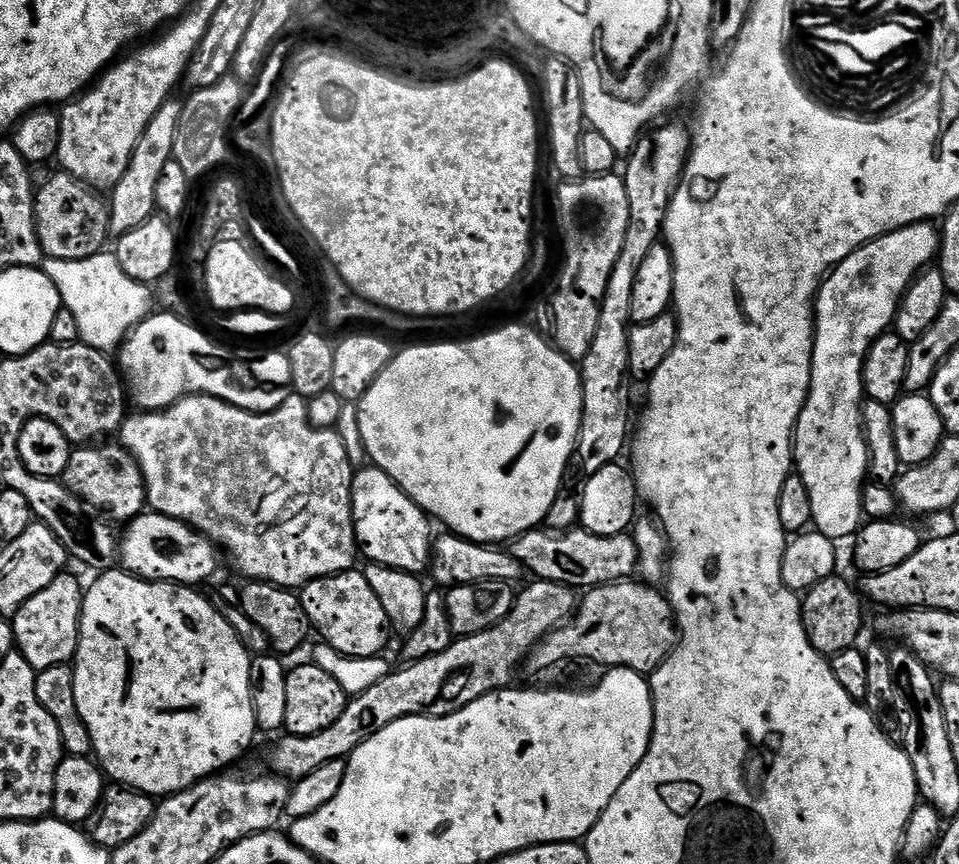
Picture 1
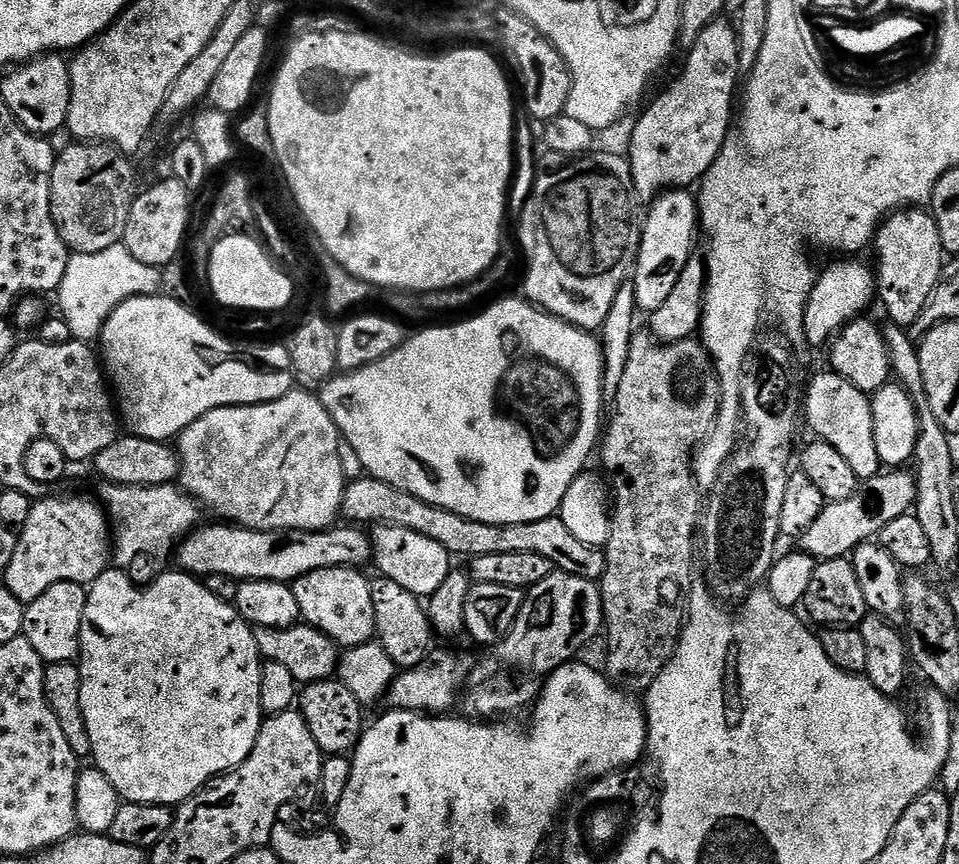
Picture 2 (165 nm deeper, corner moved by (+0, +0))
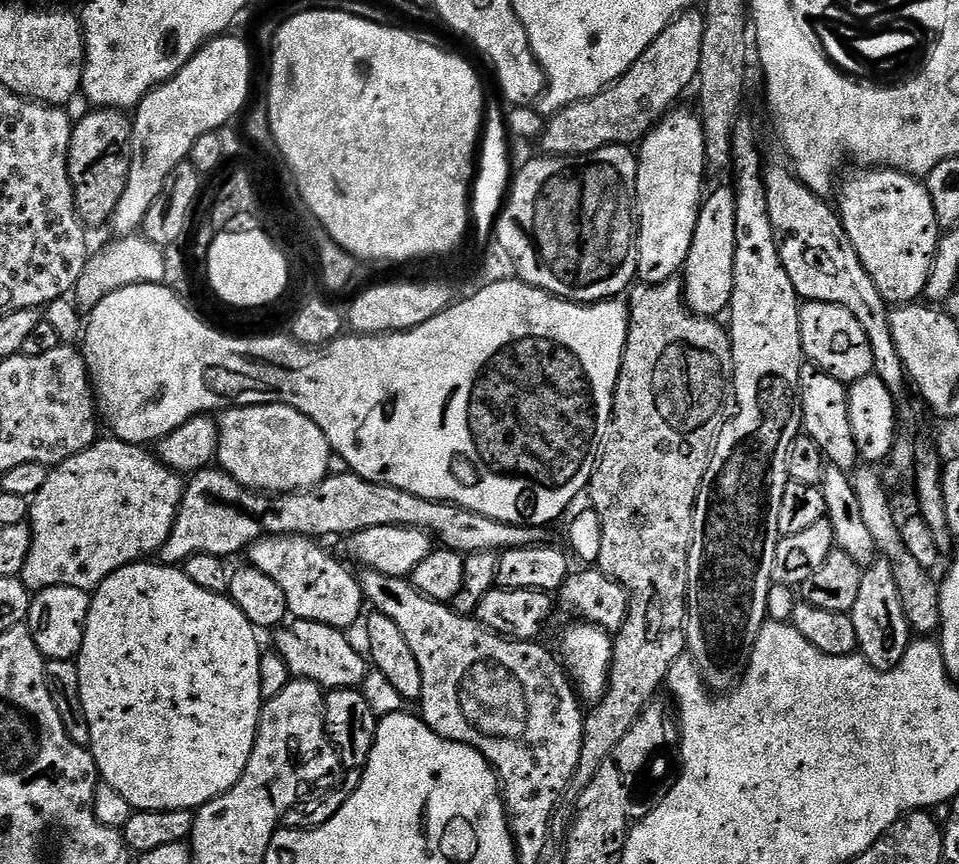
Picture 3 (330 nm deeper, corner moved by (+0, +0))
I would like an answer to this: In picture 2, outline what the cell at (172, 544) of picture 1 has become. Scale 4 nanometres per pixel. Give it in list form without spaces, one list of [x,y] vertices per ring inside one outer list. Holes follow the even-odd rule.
[[[218,522],[216,526],[201,526],[188,533],[178,549],[179,567],[183,571],[203,578],[214,574],[226,574],[241,582],[269,580],[292,584],[314,570],[327,568],[359,569],[373,559],[369,533],[360,526],[340,528],[333,526],[322,532],[263,532],[253,528],[233,526]]]

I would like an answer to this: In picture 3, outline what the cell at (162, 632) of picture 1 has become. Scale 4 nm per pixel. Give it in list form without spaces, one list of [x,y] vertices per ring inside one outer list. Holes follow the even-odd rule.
[[[137,562],[119,568],[110,574],[91,593],[92,605],[86,618],[86,630],[82,638],[80,654],[76,660],[78,682],[82,694],[82,710],[86,710],[86,722],[90,726],[90,751],[99,779],[114,786],[126,802],[137,812],[169,812],[170,810],[195,810],[206,802],[226,794],[242,778],[246,762],[254,750],[256,731],[260,721],[260,683],[258,666],[262,647],[256,641],[257,629],[238,610],[238,606],[227,595],[219,596],[210,590],[202,590],[186,578],[183,570],[159,562]]]

